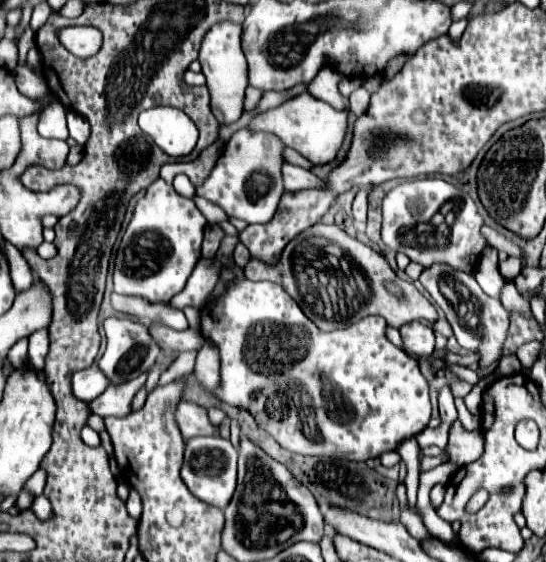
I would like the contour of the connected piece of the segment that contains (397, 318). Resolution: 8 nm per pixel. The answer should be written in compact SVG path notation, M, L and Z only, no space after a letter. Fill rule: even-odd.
M315 224L301 234L297 234L281 254L279 264L269 266L255 258L245 266L245 276L253 282L269 280L285 288L285 292L299 304L307 318L311 318L321 330L337 330L337 322L349 324L365 316L383 316L389 326L401 328L411 320L429 320L435 322L435 306L421 296L421 292L407 280L401 280L383 254L365 246L363 242L351 238L339 226ZM387 282L393 282L401 288L401 298L385 288Z

